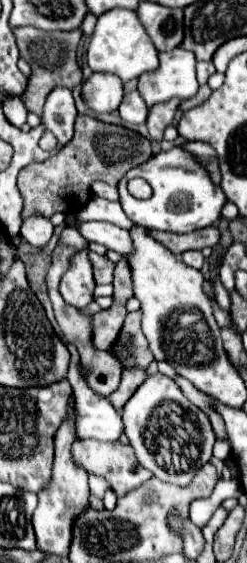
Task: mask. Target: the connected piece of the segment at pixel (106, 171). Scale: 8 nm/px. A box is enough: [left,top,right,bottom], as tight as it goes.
[19,114,151,220]

